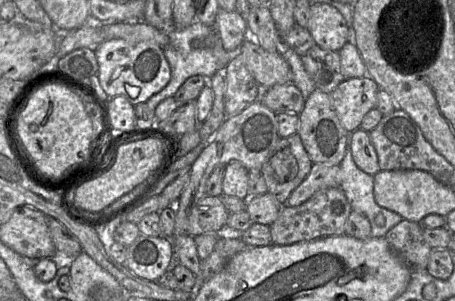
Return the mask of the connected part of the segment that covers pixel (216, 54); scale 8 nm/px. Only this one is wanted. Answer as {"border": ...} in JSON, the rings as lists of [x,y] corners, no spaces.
{"border":[[[193,21],[185,28],[175,28],[168,34],[169,40],[167,45],[163,48],[164,56],[169,64],[171,76],[167,85],[158,93],[151,96],[146,103],[155,110],[156,106],[164,99],[172,97],[179,87],[191,76],[201,75],[207,79],[211,78],[217,71],[225,70],[226,65],[230,61],[234,53],[228,53],[223,48],[221,39],[215,37],[215,45],[210,48],[195,49],[191,46],[193,40],[198,38],[205,38],[211,33],[212,28]]]}

